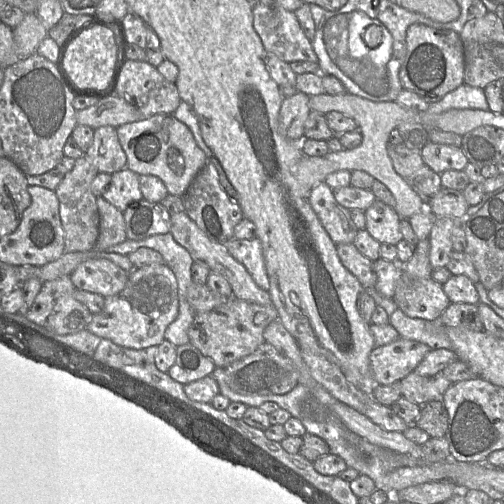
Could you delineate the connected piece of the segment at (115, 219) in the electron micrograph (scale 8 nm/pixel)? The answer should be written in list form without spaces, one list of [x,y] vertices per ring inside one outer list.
[[[96,197],[99,211],[99,235],[93,248],[106,251],[127,239],[123,212],[104,199]]]

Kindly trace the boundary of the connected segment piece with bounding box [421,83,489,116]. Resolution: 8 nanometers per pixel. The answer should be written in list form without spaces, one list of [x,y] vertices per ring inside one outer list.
[[[463,83],[455,90],[446,94],[441,100],[430,103],[428,109],[421,113],[437,116],[450,109],[489,110],[489,106],[481,88],[471,87]]]

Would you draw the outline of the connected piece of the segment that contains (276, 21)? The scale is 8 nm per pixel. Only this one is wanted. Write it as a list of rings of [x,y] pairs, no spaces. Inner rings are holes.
[[[259,2],[253,7],[253,27],[262,40],[266,52],[274,53],[288,63],[293,61],[318,62],[312,42],[303,32],[294,12]]]

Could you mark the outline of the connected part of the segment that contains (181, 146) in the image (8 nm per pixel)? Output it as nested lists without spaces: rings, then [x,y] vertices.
[[[156,114],[123,124],[116,129],[120,145],[127,156],[126,167],[138,175],[154,175],[160,178],[169,194],[183,197],[208,161],[190,129],[172,114]]]

